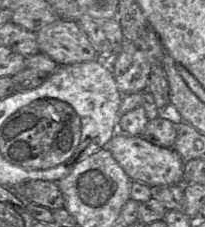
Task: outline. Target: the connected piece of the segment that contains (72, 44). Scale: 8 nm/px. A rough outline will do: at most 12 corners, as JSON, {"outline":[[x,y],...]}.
{"outline":[[58,19],[36,34],[58,65],[100,58],[76,21]]}

